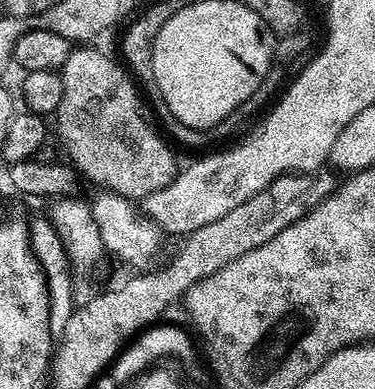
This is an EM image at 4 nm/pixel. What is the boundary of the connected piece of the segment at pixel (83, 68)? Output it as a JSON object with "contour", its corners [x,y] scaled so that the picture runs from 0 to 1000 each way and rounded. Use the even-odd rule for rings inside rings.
{"contour":[[[256,118],[195,121],[160,183],[168,244],[144,308],[205,445],[219,442],[280,491],[387,514],[456,470],[475,419],[379,298],[363,262],[365,224],[349,193],[317,170]]]}

